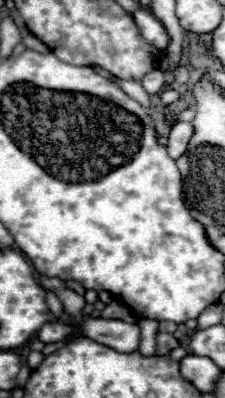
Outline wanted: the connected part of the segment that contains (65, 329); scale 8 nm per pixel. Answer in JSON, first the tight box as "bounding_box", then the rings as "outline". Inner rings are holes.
{"bounding_box":[39,322,73,344],"outline":[[[49,322],[39,330],[39,340],[43,344],[51,344],[51,342],[59,342],[63,338],[67,338],[73,332],[73,326],[67,326],[63,322]]]}

